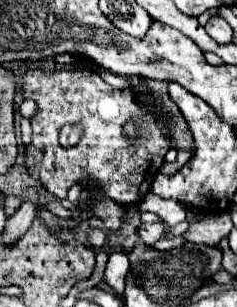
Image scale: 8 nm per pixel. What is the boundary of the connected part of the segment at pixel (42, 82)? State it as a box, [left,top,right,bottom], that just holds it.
[21,71,171,205]

